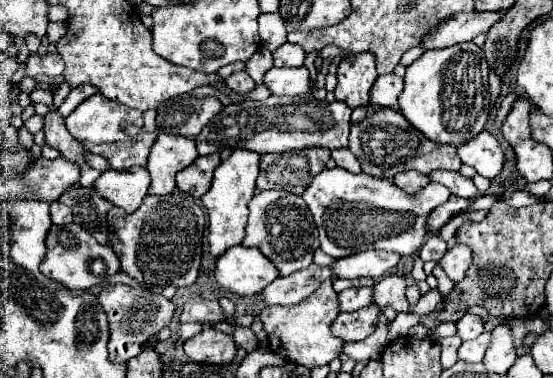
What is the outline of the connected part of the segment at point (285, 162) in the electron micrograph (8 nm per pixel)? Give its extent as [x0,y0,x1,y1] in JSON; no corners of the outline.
[257,148,331,194]

